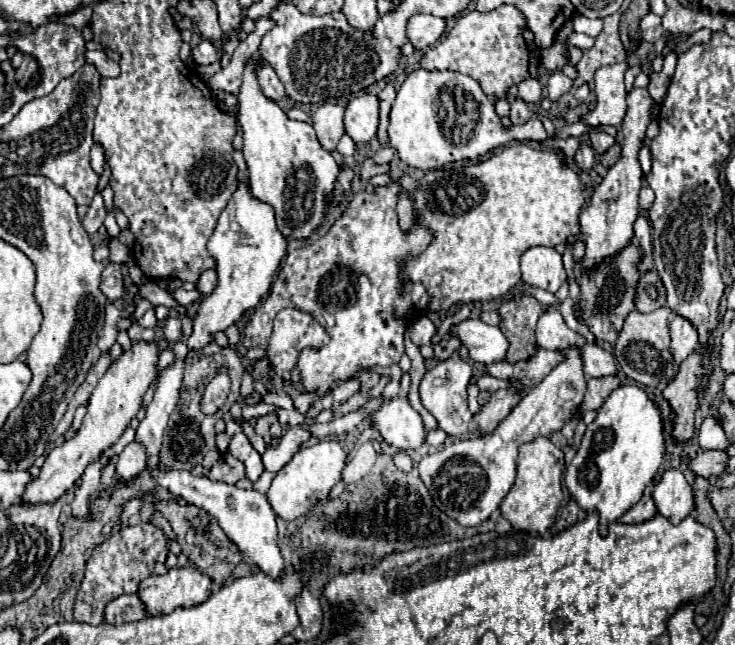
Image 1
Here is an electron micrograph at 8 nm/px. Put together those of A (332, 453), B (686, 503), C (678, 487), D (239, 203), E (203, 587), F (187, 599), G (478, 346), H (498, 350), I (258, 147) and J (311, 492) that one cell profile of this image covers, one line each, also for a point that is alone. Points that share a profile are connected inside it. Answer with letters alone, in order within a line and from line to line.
A J
B C
D
E F
G H
I

